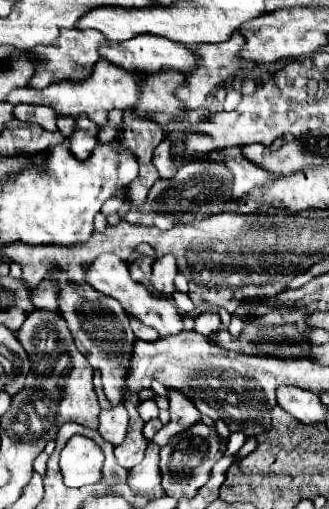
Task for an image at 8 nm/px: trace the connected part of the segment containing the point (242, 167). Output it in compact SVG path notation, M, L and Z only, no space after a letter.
M244 156L226 157L223 163L232 171L235 181L232 187L232 196L240 198L254 187L264 187L270 179L276 179L278 175L272 175L268 171L262 171L260 167L250 165Z

